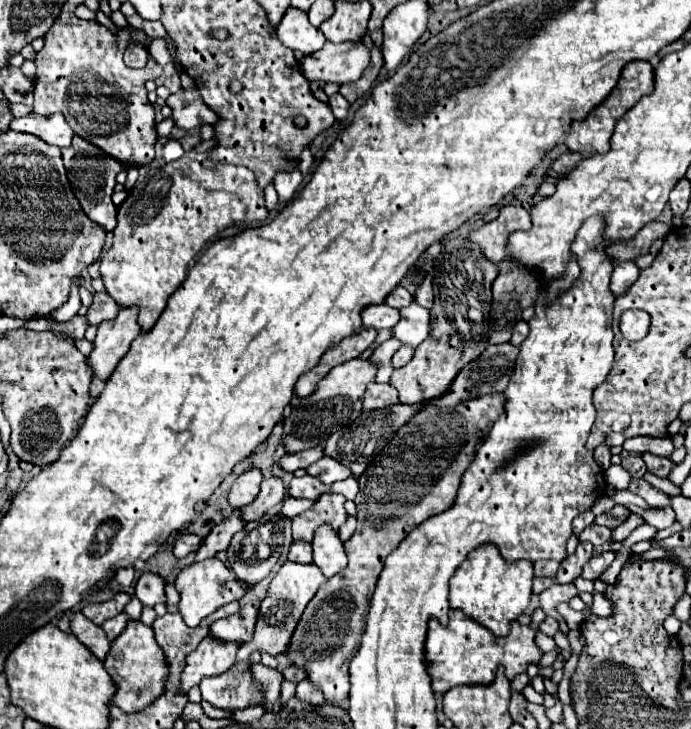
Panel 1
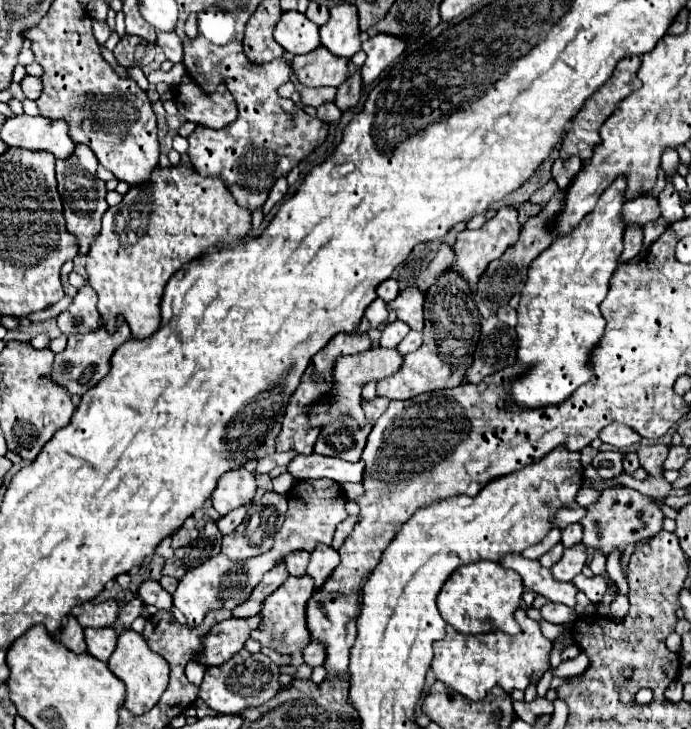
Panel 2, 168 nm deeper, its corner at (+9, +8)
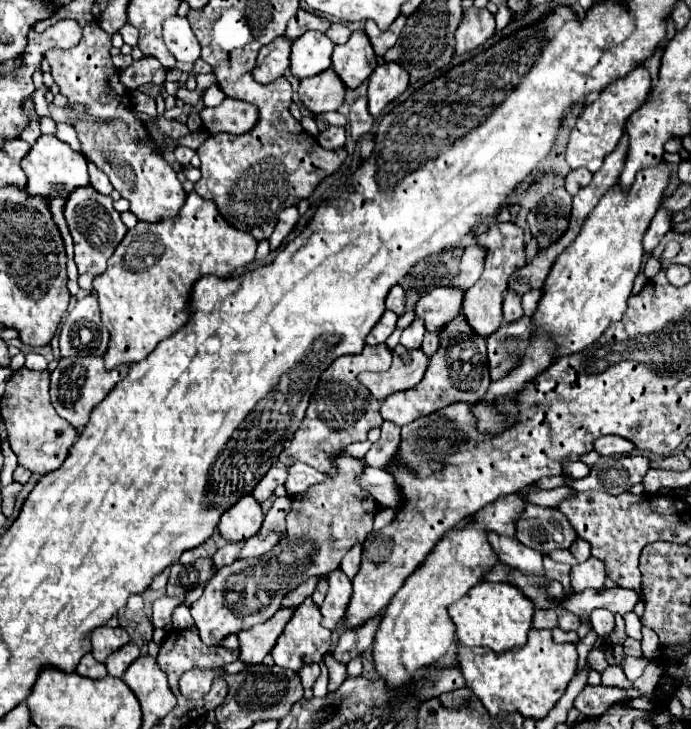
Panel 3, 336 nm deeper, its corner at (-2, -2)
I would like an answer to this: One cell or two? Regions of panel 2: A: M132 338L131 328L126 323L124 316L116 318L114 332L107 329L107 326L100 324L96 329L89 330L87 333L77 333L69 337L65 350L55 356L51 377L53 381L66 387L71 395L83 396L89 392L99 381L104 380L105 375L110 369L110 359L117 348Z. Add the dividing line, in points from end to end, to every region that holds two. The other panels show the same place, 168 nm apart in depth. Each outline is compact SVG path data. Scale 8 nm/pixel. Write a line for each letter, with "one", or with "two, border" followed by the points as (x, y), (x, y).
A: one

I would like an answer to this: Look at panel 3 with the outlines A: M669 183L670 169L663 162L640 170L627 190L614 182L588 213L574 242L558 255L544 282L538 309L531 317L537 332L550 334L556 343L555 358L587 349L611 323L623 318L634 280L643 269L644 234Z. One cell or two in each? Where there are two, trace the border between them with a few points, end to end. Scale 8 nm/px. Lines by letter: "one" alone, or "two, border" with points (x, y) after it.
A: one

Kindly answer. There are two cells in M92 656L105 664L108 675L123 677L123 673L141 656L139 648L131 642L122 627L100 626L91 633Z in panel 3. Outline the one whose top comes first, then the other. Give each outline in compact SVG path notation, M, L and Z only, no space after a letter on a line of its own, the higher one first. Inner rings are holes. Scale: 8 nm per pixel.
M100 626L91 633L92 656L97 663L107 663L108 656L131 642L130 636L122 627Z
M128 642L125 647L115 651L112 656L108 656L105 667L108 670L108 675L112 677L123 677L123 673L132 666L132 663L141 656L139 648L135 643Z

